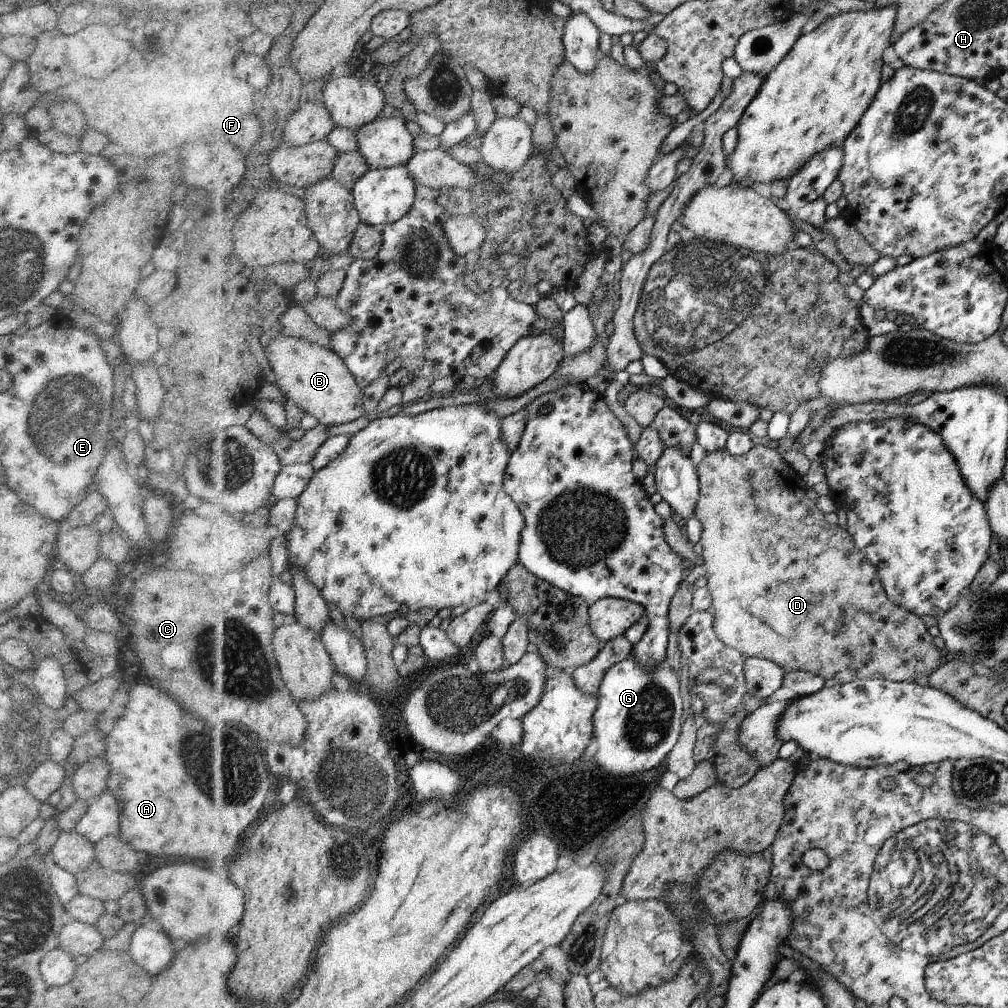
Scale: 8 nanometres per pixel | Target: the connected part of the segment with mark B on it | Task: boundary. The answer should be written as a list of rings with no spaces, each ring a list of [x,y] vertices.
[[[297,337],[282,338],[273,344],[273,363],[283,392],[316,417],[320,424],[331,427],[366,416],[364,388],[349,362],[334,349],[328,350],[321,344]]]

